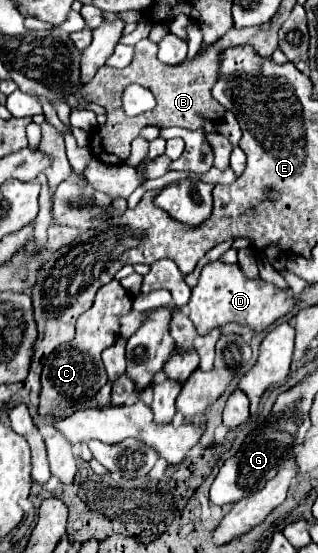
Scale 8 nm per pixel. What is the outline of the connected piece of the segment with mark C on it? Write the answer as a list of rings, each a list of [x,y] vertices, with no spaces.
[[[113,280],[111,284],[101,286],[97,292],[95,304],[91,310],[81,314],[77,320],[77,334],[69,344],[57,346],[51,352],[51,358],[43,364],[43,374],[41,374],[41,404],[39,404],[39,414],[53,414],[55,408],[65,408],[65,406],[85,406],[89,404],[97,390],[107,382],[107,374],[101,362],[101,352],[107,346],[113,346],[119,338],[119,316],[129,314],[133,306],[133,296],[121,288],[121,282]]]

